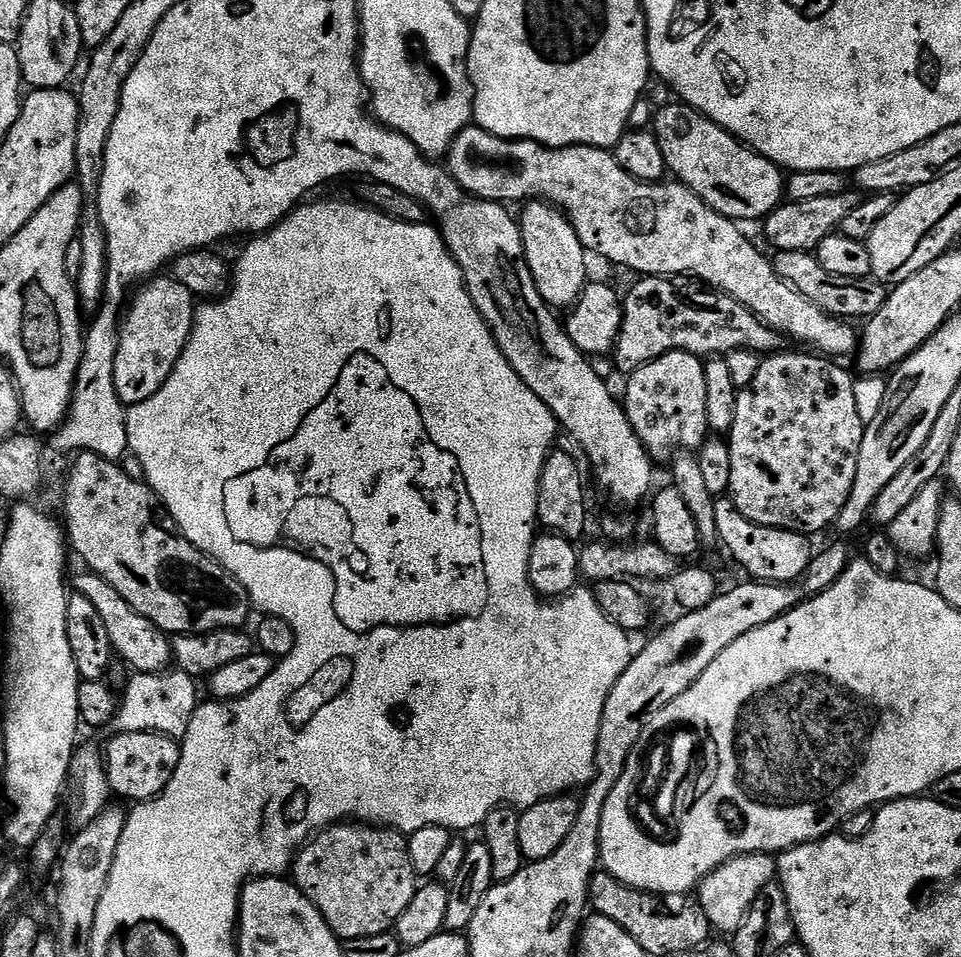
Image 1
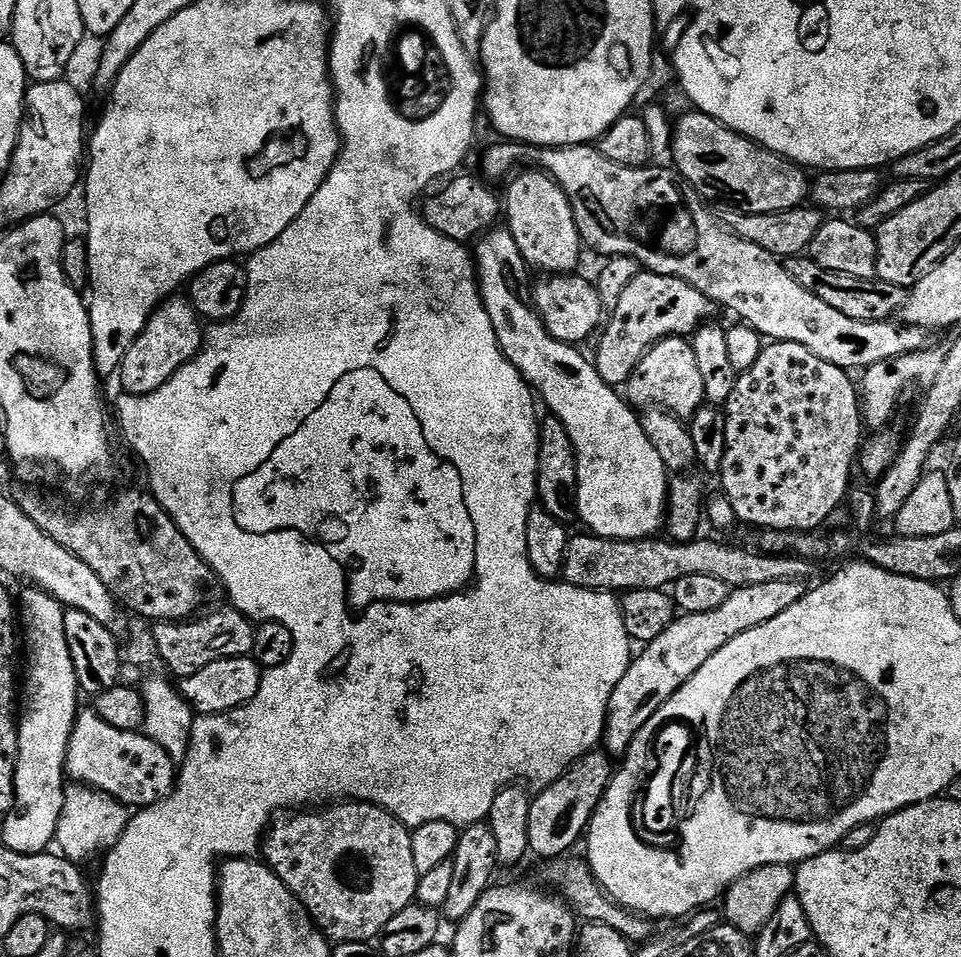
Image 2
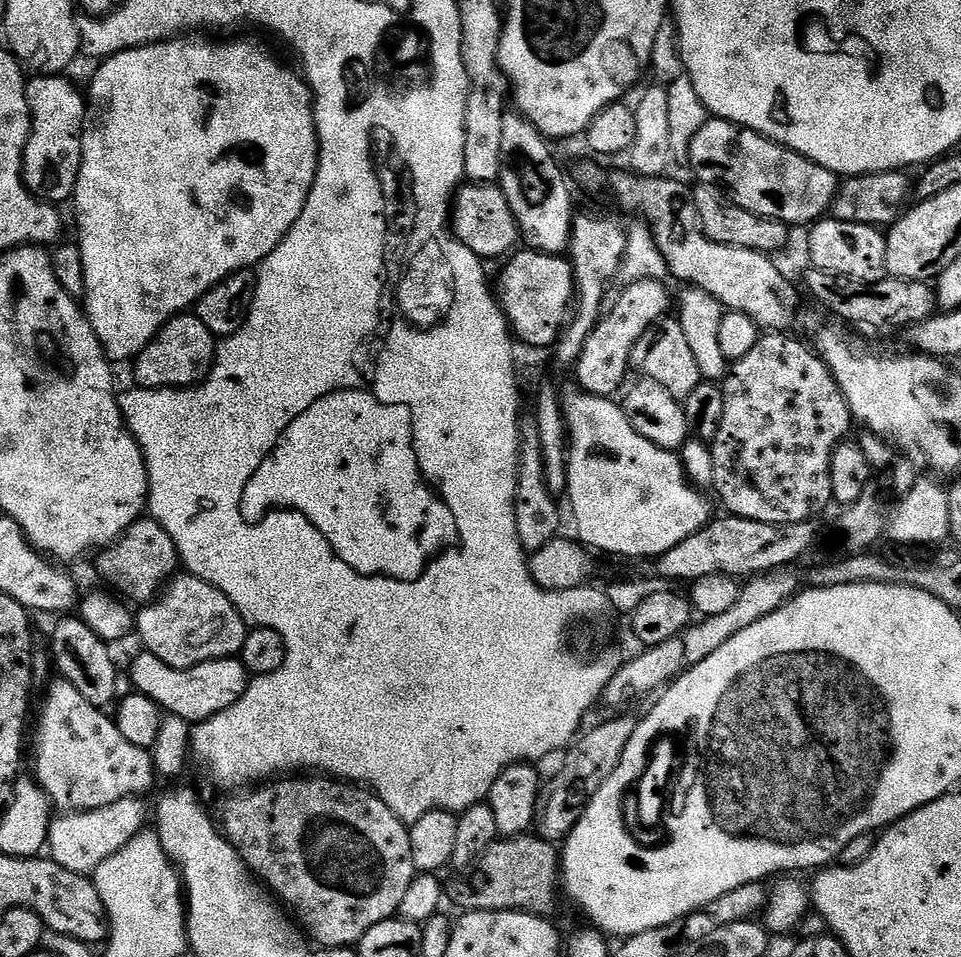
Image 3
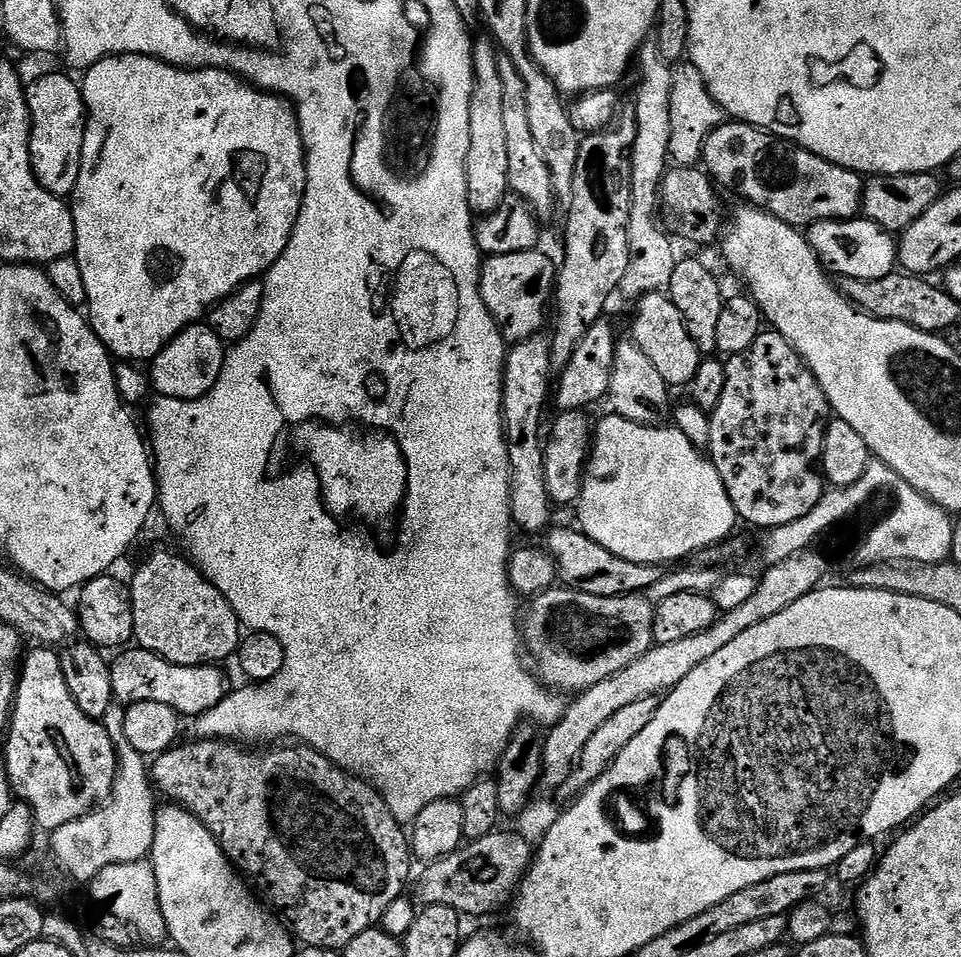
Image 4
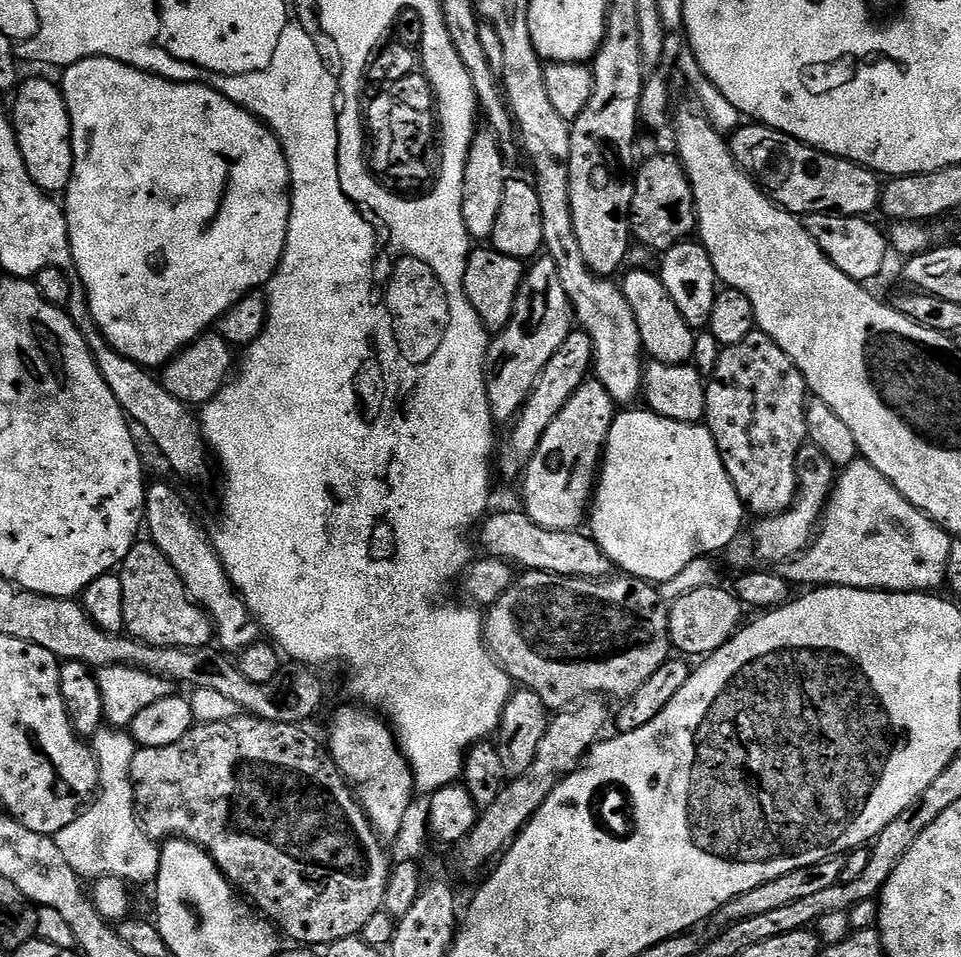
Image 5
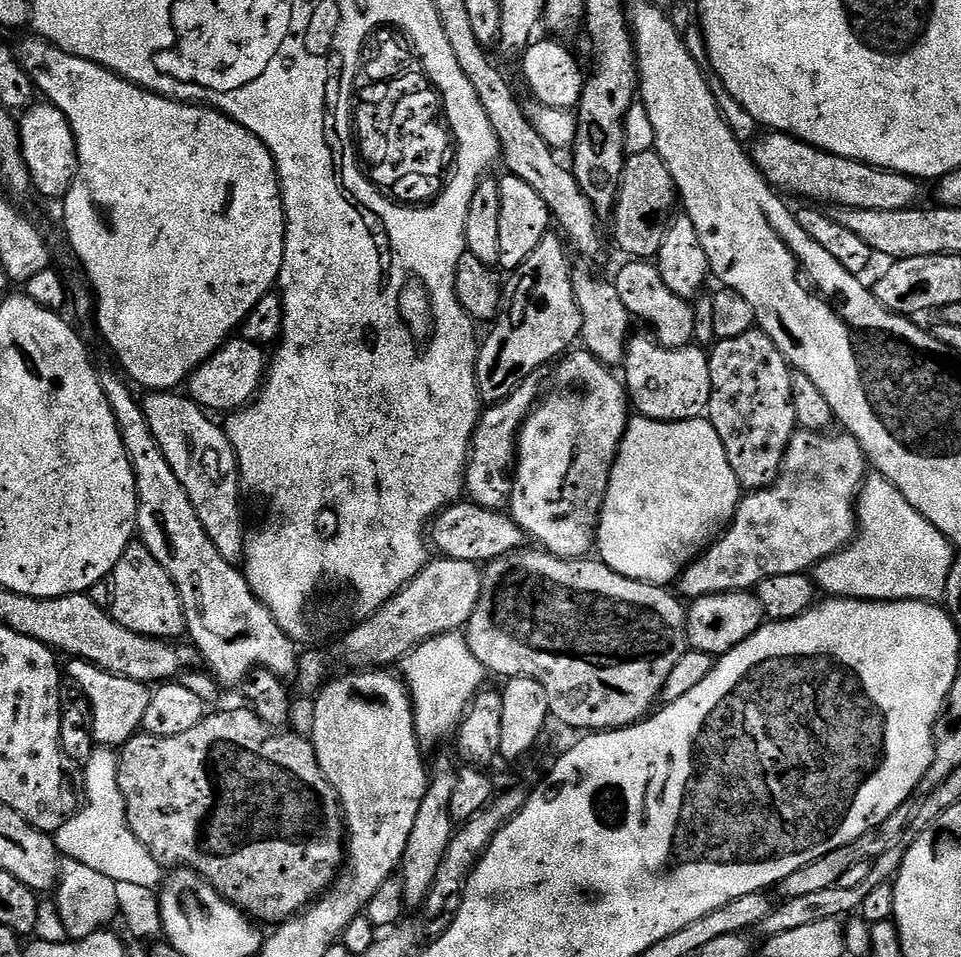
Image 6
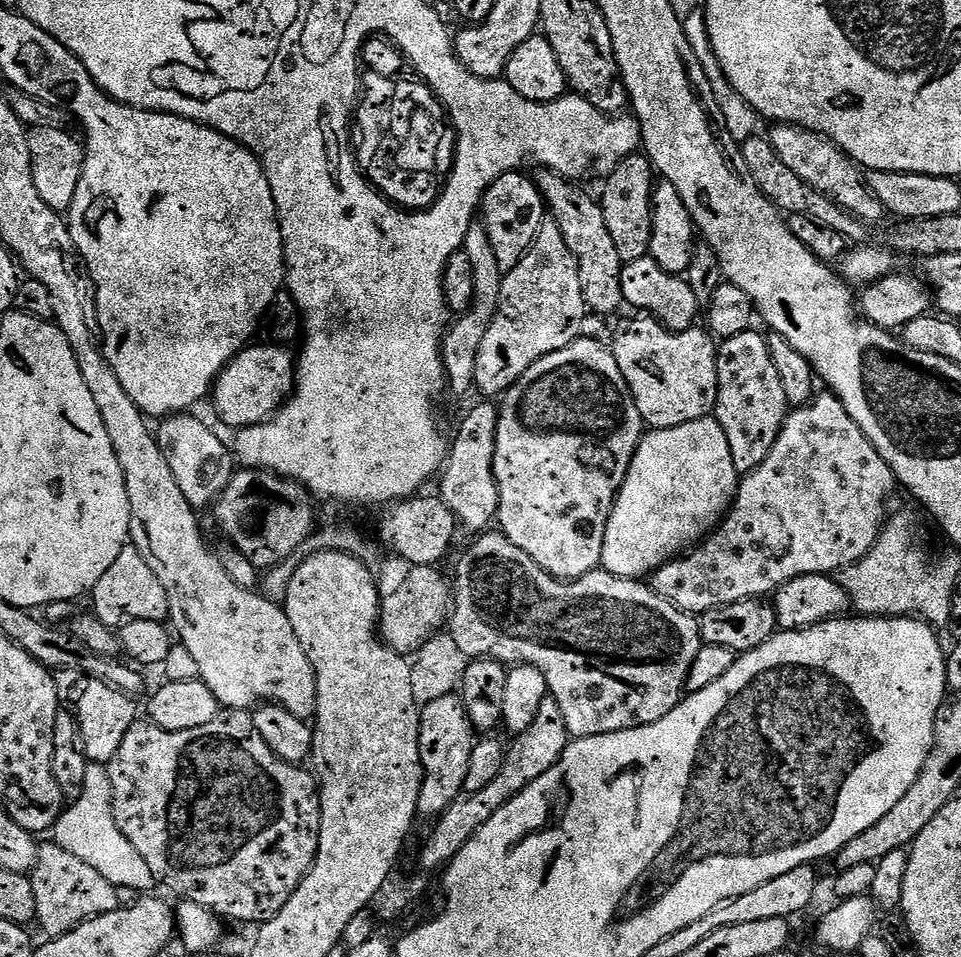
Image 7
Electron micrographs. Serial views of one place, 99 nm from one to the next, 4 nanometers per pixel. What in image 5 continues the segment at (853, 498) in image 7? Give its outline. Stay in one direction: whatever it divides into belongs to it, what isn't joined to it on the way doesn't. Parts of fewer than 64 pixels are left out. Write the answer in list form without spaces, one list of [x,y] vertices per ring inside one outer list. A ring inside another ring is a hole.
[[[805,446],[796,459],[796,500],[777,516],[766,516],[755,521],[752,529],[741,531],[727,549],[726,557],[736,570],[760,570],[765,566],[780,566],[795,561],[814,539],[814,533],[828,505],[828,493],[834,483],[834,467],[822,450]]]

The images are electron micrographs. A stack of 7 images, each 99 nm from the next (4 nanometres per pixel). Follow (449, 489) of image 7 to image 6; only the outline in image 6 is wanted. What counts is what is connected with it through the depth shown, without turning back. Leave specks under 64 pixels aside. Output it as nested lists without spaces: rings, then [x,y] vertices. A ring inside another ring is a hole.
[[[535,379],[525,380],[505,400],[489,404],[481,411],[472,435],[468,466],[464,469],[466,496],[471,503],[495,512],[505,511],[511,505],[520,428],[542,392],[536,383]]]

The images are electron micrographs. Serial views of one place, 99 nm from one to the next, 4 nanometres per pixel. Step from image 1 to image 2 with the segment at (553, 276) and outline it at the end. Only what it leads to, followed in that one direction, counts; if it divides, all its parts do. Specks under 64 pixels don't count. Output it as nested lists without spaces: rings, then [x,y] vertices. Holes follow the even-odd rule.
[[[524,170],[515,175],[507,185],[506,227],[514,242],[518,242],[518,250],[528,264],[529,269],[536,268],[540,274],[563,276],[577,271],[580,264],[580,248],[582,241],[576,219],[572,213],[570,202],[548,173],[539,170]]]

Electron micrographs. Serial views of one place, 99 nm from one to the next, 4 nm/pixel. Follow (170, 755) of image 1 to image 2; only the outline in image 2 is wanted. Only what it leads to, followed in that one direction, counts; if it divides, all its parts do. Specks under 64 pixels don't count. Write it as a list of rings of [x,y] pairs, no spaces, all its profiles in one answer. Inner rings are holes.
[[[88,710],[88,712],[81,711],[77,715],[76,725],[70,734],[66,772],[77,785],[95,788],[97,792],[113,796],[129,809],[139,810],[164,800],[174,791],[178,766],[173,763],[170,754],[158,742],[144,735],[143,731],[123,732],[107,724],[94,710]]]

